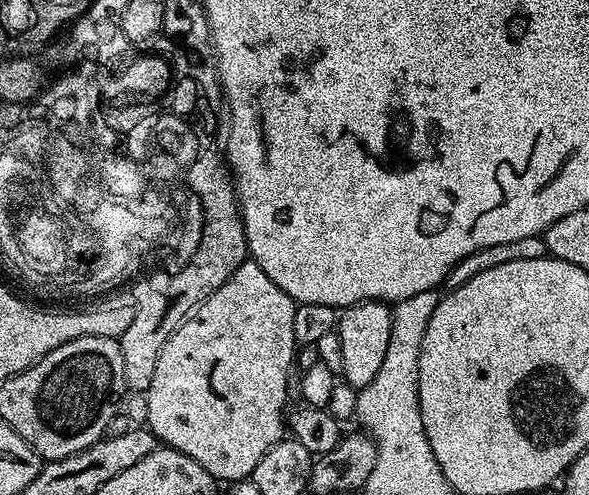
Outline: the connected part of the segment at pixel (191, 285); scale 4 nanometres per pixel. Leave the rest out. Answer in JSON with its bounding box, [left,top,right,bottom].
[118,166,247,392]

